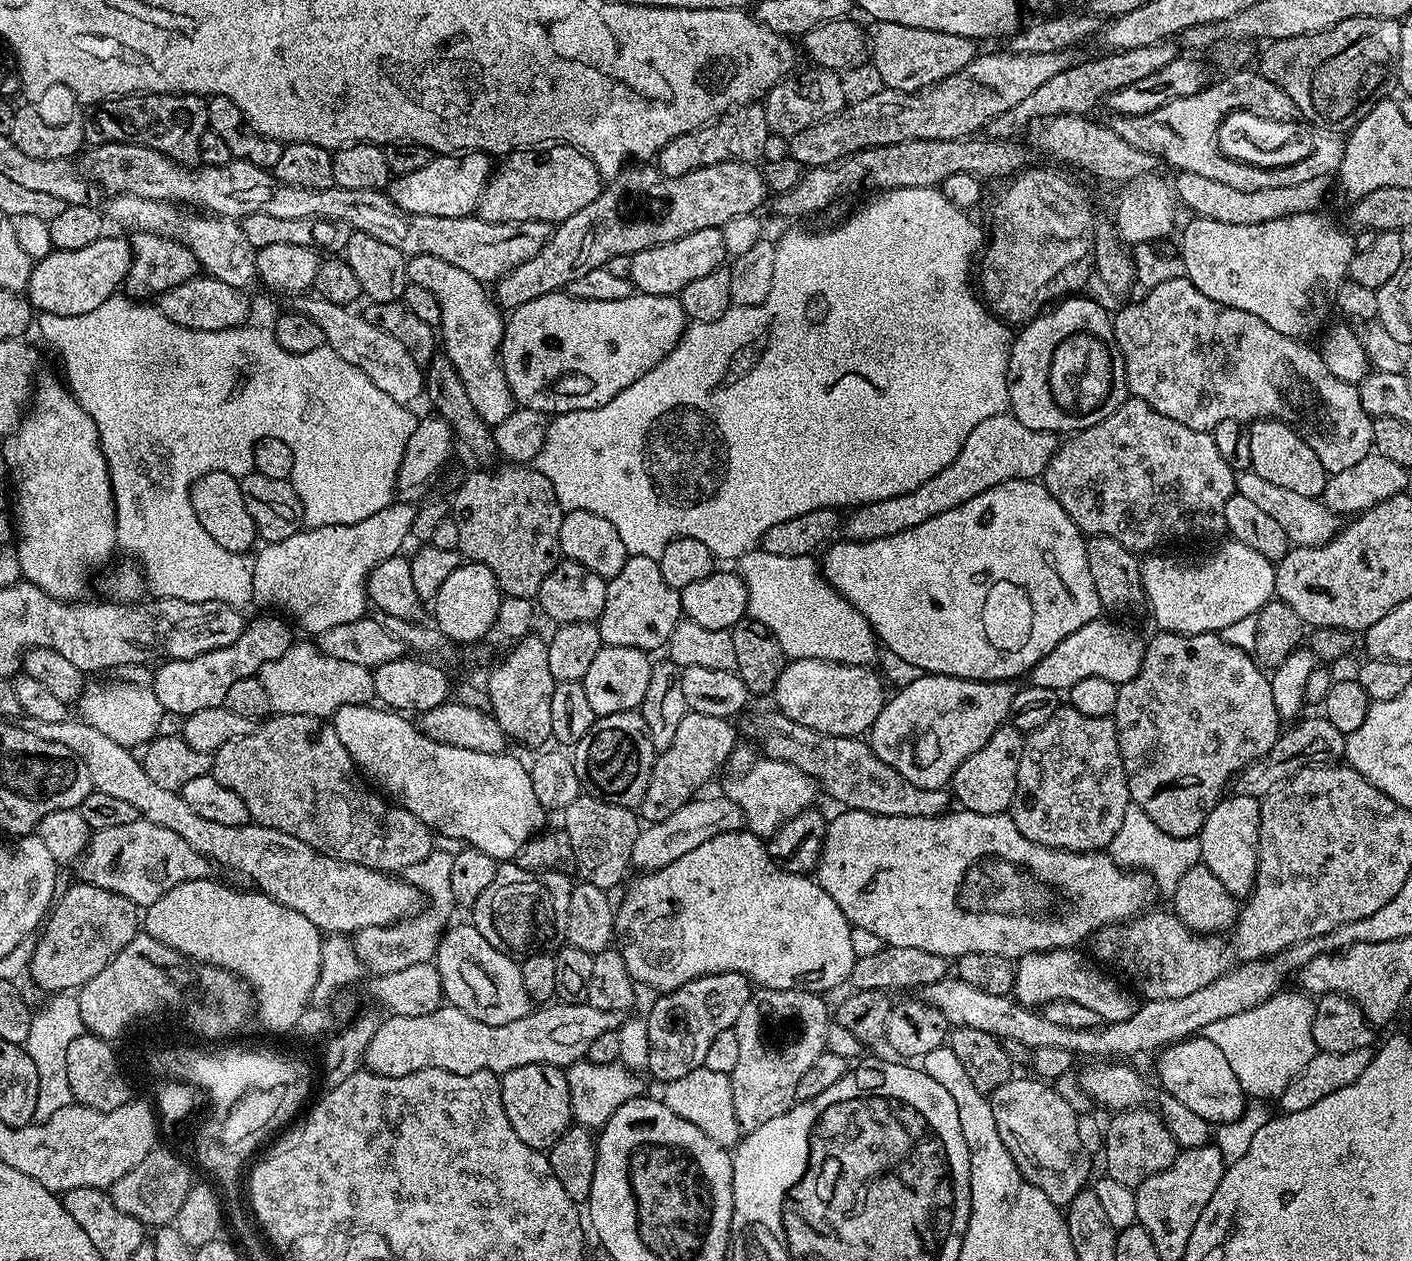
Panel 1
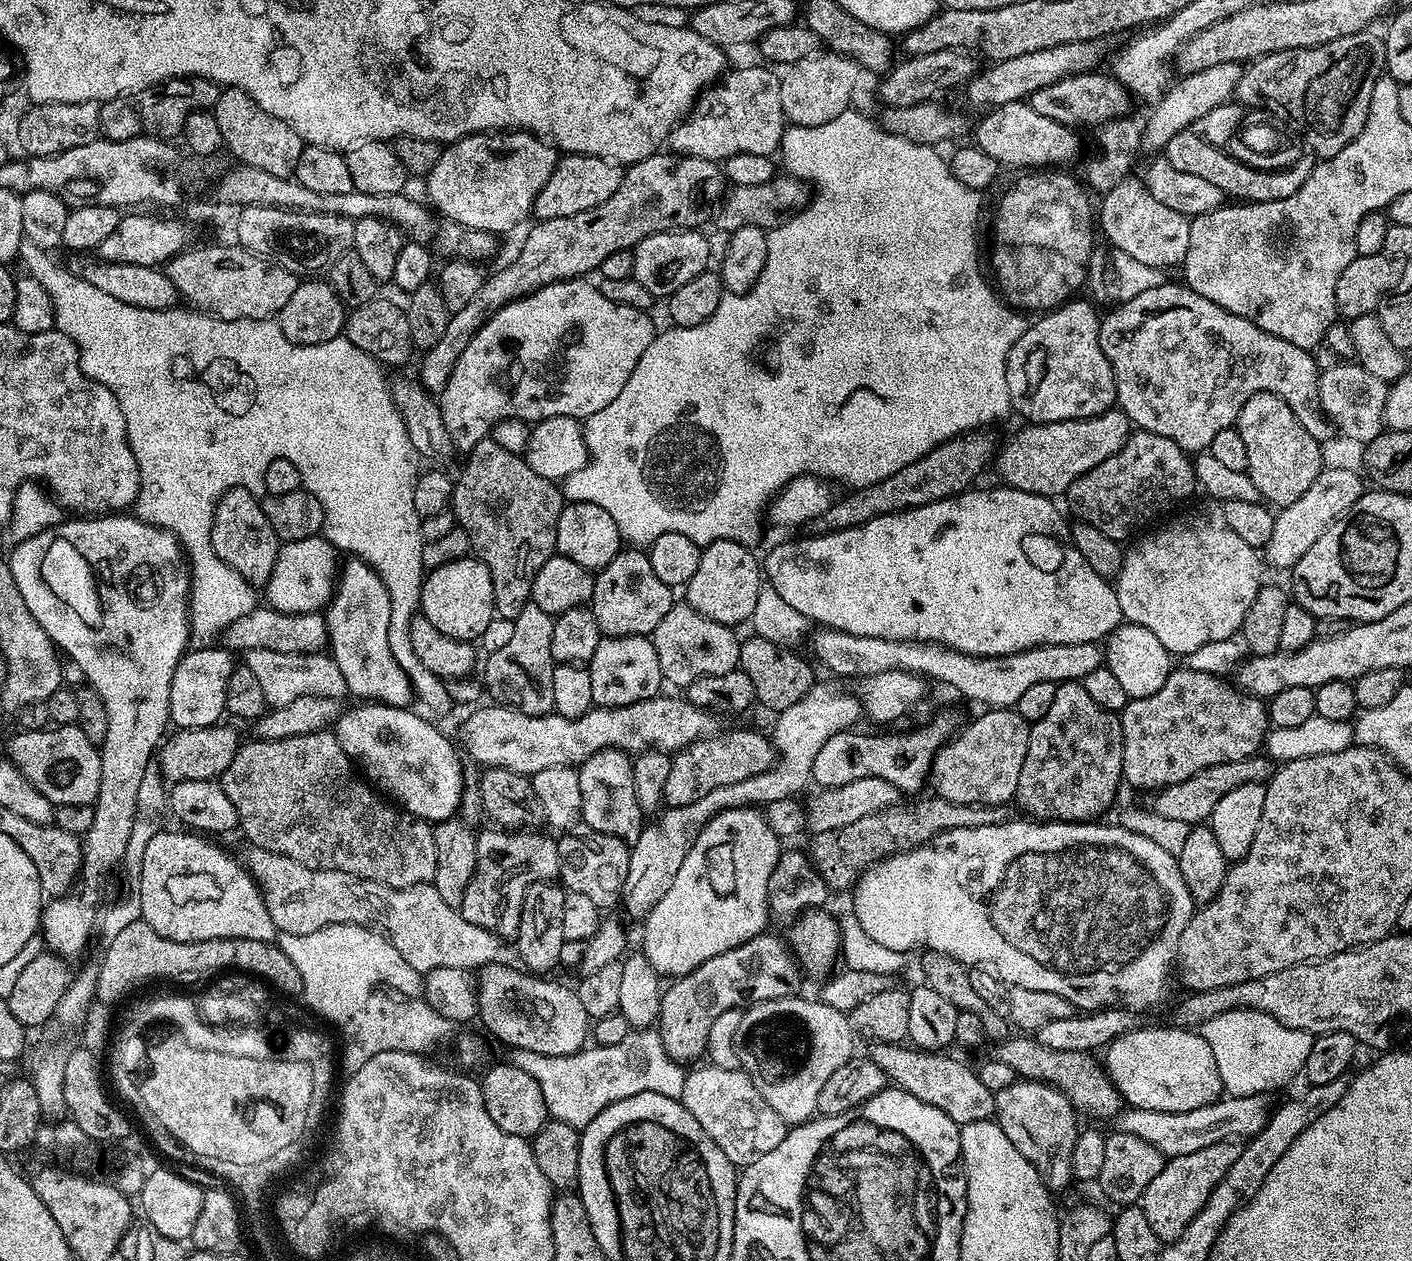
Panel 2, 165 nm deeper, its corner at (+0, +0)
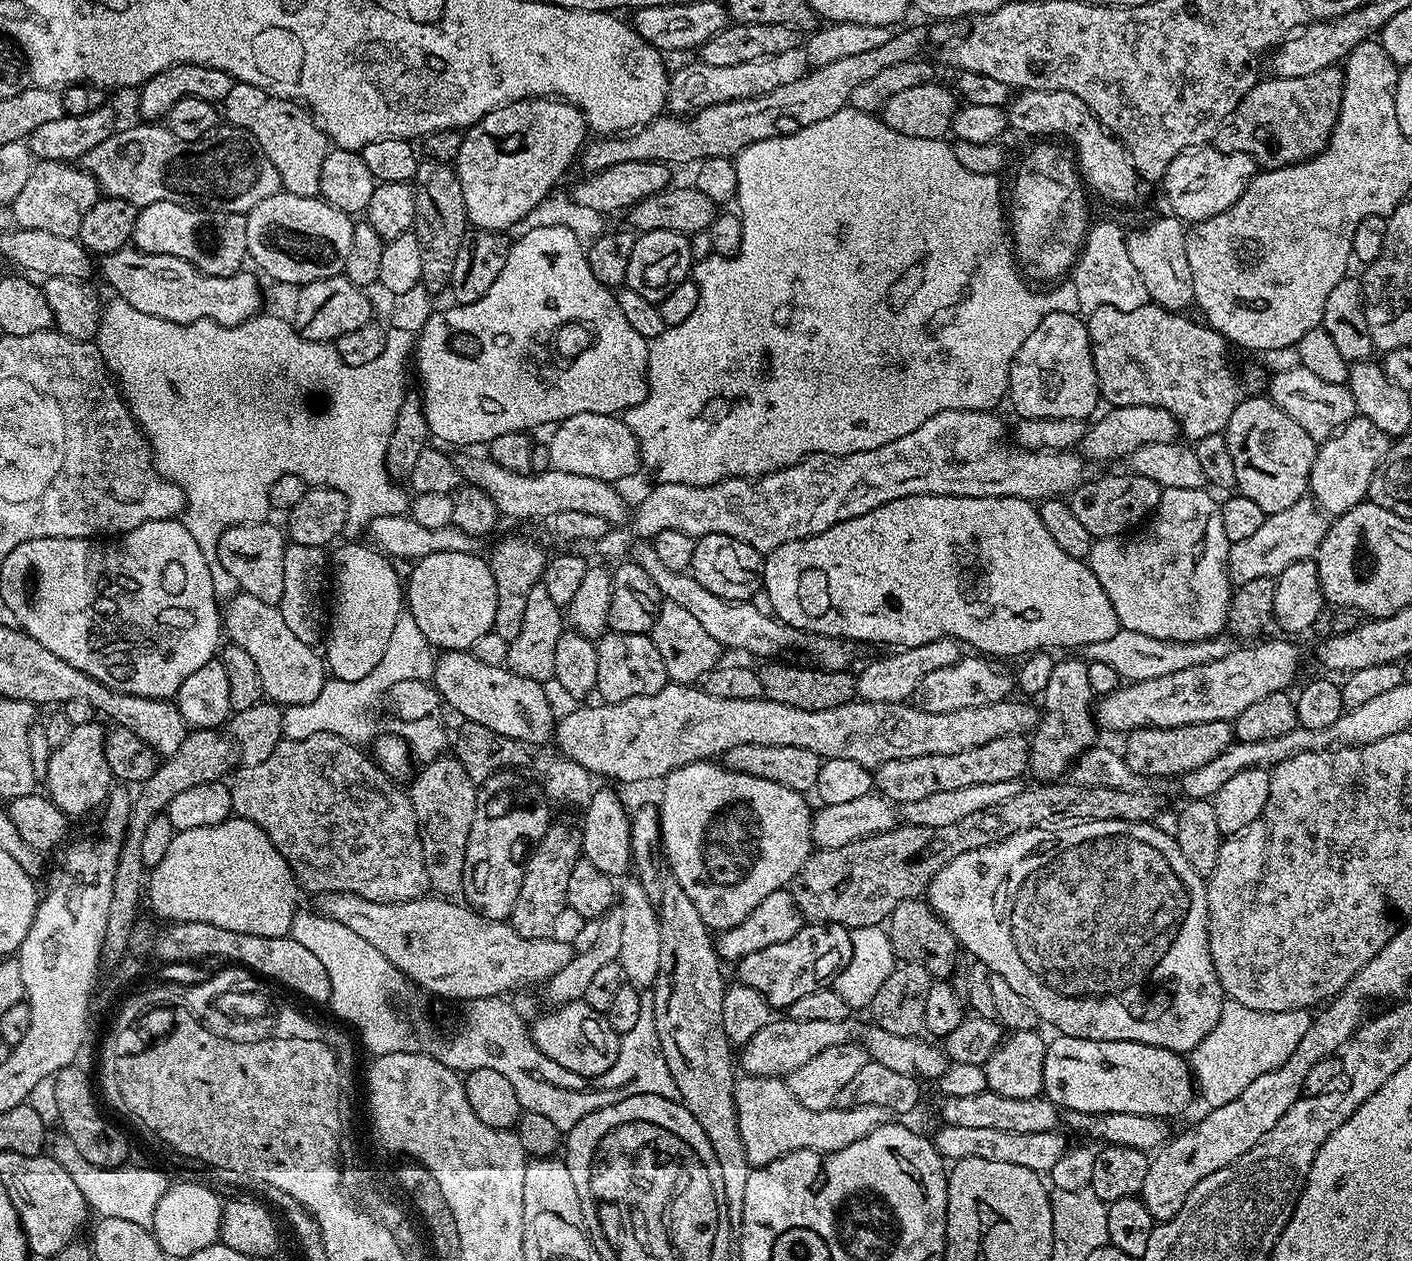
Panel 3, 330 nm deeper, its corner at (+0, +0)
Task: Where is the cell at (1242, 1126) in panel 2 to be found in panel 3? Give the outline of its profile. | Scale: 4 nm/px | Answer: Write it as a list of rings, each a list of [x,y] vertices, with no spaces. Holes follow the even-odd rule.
[[[944,1124],[934,1135],[936,1151],[945,1161],[955,1162],[966,1158],[986,1158],[986,1162],[1011,1162],[1014,1166],[1026,1166],[1041,1174],[1051,1173],[1054,1162],[1066,1151],[1063,1131],[1038,1134],[1014,1134],[1014,1130],[989,1130],[974,1126],[950,1126]]]

